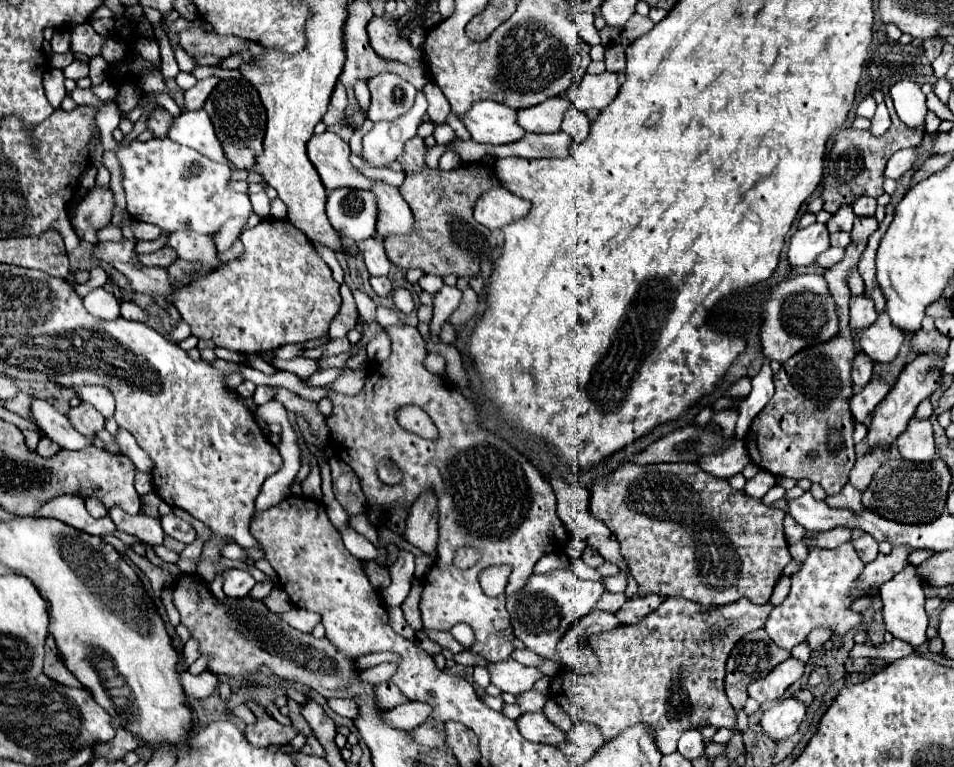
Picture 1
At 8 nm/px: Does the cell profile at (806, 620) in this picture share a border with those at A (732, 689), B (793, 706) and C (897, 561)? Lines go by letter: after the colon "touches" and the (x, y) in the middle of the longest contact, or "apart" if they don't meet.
A: touches (774, 641)
B: apart
C: touches (861, 574)

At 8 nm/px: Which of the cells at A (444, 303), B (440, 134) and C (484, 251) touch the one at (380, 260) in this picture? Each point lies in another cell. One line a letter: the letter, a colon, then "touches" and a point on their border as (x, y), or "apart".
A: apart
B: apart
C: touches (385, 253)

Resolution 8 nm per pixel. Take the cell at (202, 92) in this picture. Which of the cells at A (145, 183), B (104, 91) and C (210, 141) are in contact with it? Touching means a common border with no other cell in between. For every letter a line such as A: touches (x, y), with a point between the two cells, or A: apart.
A: apart
B: apart
C: touches (193, 109)

